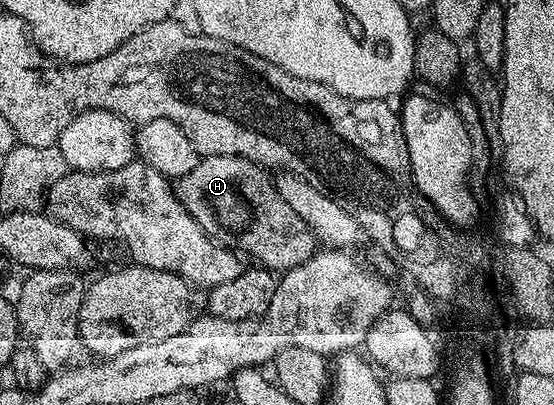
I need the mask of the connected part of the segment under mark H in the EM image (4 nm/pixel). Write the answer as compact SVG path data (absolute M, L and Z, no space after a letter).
M209 155L200 158L199 163L193 169L193 173L185 173L182 179L178 180L177 194L180 201L185 205L187 212L193 217L193 221L197 221L197 225L201 225L204 233L210 235L215 242L222 243L224 247L234 249L240 256L246 257L248 260L251 258L251 261L254 261L258 266L267 268L272 273L290 271L291 268L301 265L305 261L309 261L309 257L315 254L317 250L317 240L308 231L305 221L301 221L301 217L297 217L297 213L293 213L293 209L289 209L289 204L285 201L285 197L281 197L281 193L277 193L274 178L264 168L257 166L253 161L245 161L241 157L233 157L232 155Z

